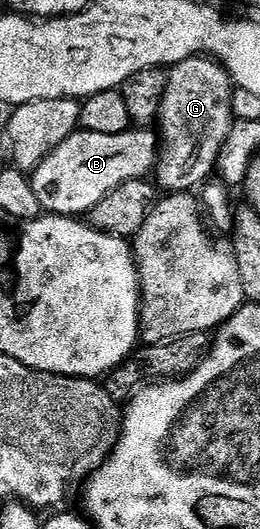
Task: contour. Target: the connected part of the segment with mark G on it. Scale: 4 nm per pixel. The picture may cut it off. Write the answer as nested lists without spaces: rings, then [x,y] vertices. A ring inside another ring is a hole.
[[[197,57],[177,63],[168,71],[166,93],[162,97],[158,135],[163,143],[182,143],[182,149],[210,147],[210,129],[216,127],[218,117],[226,115],[226,133],[234,122],[232,92],[234,84],[226,68],[215,59]]]

